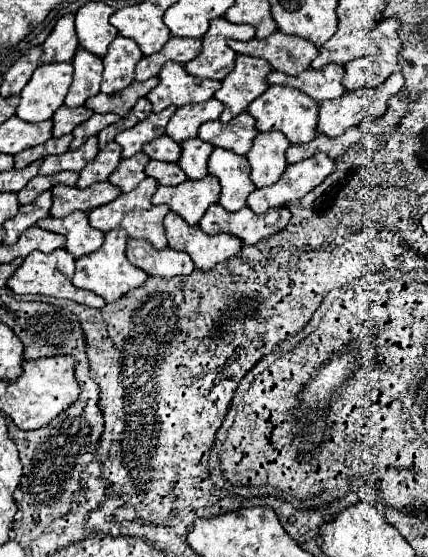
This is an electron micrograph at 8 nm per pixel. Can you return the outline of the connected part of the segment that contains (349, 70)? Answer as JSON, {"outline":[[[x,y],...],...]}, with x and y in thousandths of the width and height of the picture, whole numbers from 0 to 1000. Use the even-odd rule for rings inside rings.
{"outline":[[[895,34],[881,52],[871,56],[876,74],[886,81],[881,102],[843,102],[834,110],[815,110],[806,117],[801,156],[811,163],[834,163],[848,156],[881,156],[890,153],[914,131],[932,127],[932,95],[937,95],[937,70],[928,63],[932,38],[928,34]]]}

